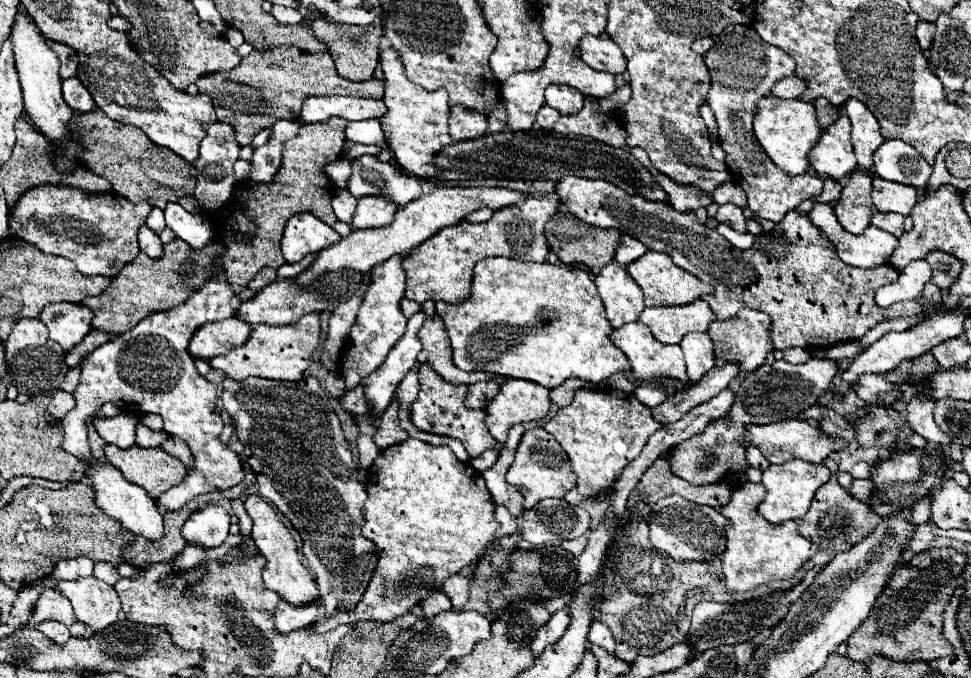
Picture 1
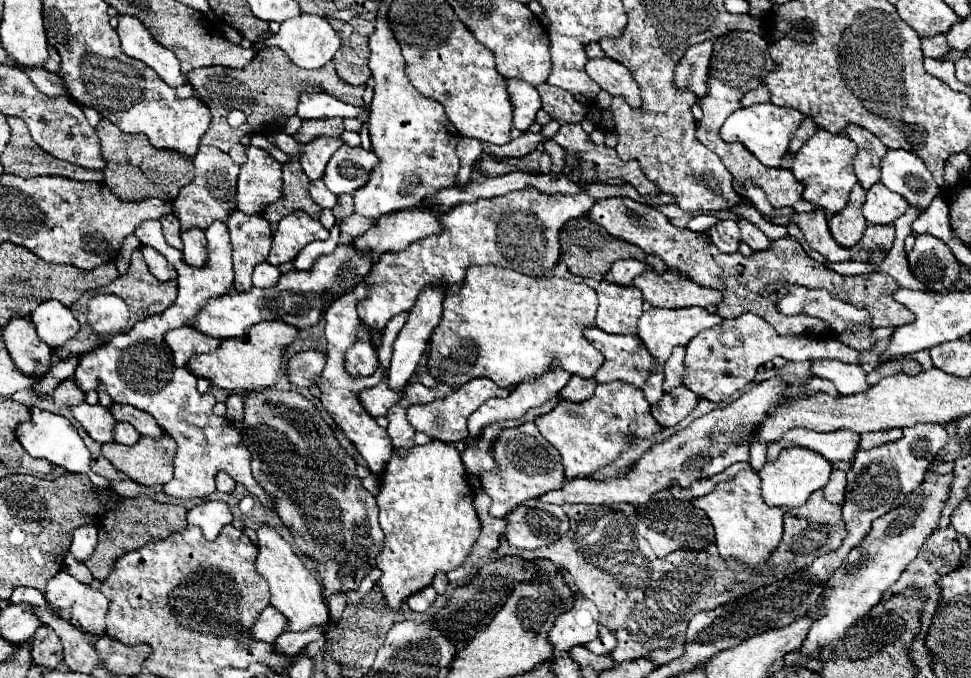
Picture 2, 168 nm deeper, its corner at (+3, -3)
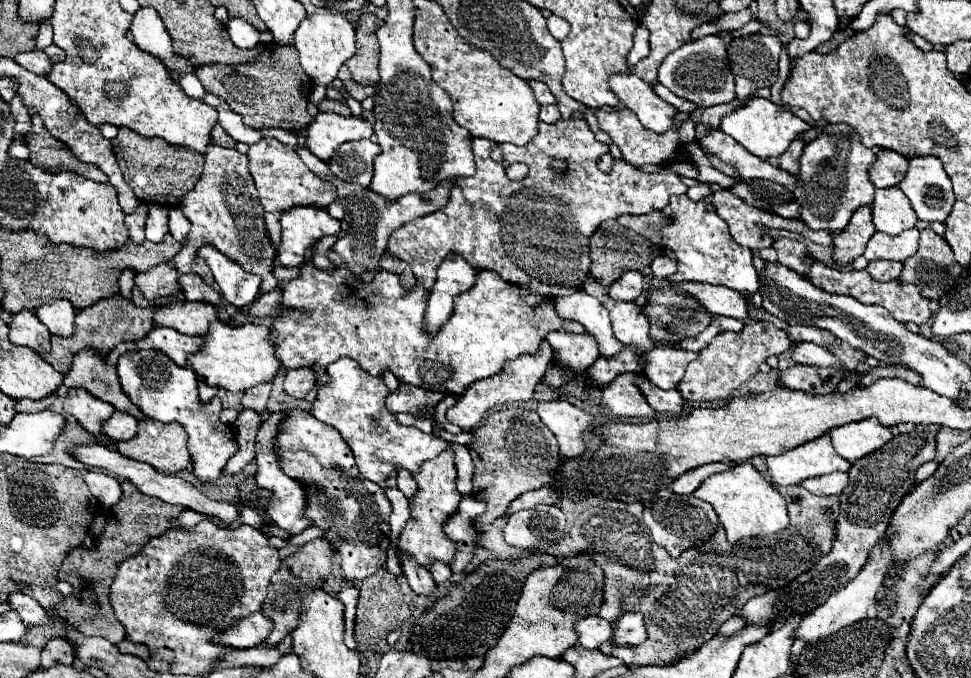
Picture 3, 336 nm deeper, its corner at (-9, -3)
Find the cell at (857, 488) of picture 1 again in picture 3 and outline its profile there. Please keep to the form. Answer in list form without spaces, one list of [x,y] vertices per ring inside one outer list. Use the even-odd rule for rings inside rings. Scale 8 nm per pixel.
[[[829,473],[817,479],[809,479],[803,487],[815,495],[841,495],[847,487],[847,473]]]

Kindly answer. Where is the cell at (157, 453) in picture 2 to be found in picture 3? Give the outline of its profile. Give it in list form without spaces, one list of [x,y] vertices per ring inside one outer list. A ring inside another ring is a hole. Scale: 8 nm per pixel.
[[[141,419],[139,421],[139,431],[133,439],[129,441],[119,441],[115,443],[115,449],[129,457],[129,459],[137,459],[141,463],[147,463],[151,465],[153,469],[157,471],[163,471],[163,473],[179,473],[183,469],[187,469],[189,465],[189,453],[187,453],[187,435],[183,431],[181,425],[177,423],[161,423],[161,421],[155,421],[155,419]]]

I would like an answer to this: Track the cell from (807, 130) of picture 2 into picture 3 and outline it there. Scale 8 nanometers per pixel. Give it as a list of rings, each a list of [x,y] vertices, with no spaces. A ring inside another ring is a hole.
[[[795,139],[789,145],[789,149],[779,157],[779,167],[785,169],[785,171],[789,171],[789,173],[793,173],[793,175],[797,175],[799,173],[799,157],[801,157],[803,147],[805,147],[805,141]]]

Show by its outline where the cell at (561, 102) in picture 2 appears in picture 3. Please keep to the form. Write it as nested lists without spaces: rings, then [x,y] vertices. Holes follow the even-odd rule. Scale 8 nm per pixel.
[[[529,81],[533,93],[535,93],[535,99],[539,105],[549,105],[549,103],[557,103],[557,97],[549,91],[549,87],[541,81]]]

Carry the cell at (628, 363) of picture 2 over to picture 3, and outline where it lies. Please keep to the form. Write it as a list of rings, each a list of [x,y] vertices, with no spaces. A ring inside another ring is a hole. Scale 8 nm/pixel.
[[[577,291],[567,297],[555,297],[555,307],[563,319],[577,319],[583,323],[587,333],[595,337],[601,357],[611,359],[615,353],[625,349],[625,345],[613,335],[609,313],[597,297],[591,297],[585,291]]]

